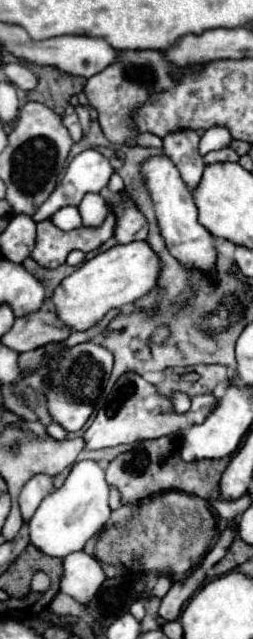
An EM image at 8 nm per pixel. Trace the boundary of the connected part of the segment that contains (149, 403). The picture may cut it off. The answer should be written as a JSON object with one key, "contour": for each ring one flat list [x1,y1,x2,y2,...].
{"contour":[[122,375,114,389,106,395,102,401,94,423,88,427,84,433,86,449,104,449,104,447,114,447,122,443,138,443,146,439,158,439,158,437,172,437,176,433,182,433,190,429,192,425,204,423,204,419,216,409,218,397,216,395,198,395,192,399,192,407,188,413,176,413,172,409,172,403,164,399,162,395,156,393,154,385,146,383,140,375]]}

